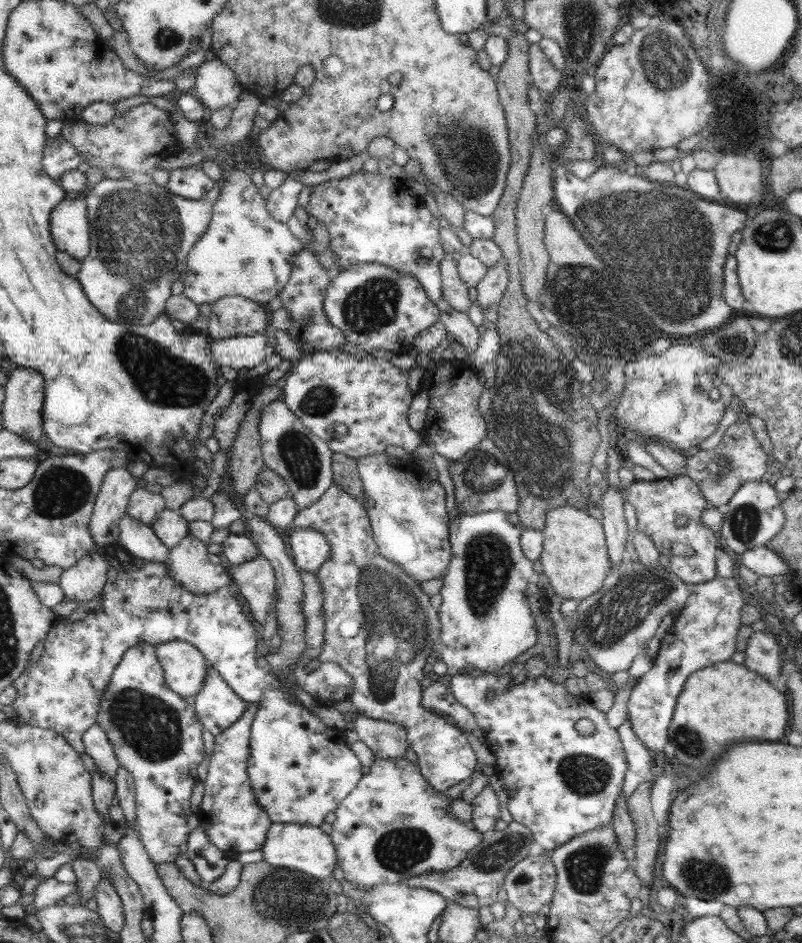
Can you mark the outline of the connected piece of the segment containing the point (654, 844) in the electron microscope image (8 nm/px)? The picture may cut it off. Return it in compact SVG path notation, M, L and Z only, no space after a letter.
M644 781L628 797L628 812L635 824L636 854L632 861L636 876L641 880L644 888L652 886L654 862L658 856L658 848L663 843L660 826L654 818L650 803L651 782Z

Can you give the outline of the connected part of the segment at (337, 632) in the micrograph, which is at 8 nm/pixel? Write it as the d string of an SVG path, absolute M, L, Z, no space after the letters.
M334 482L315 503L297 513L291 527L314 529L322 533L332 547L330 558L315 572L324 593L325 641L319 660L340 665L352 677L353 691L349 700L354 711L368 718L401 724L407 730L408 746L418 756L421 775L437 791L444 792L470 778L478 760L466 735L448 715L437 715L421 705L423 689L420 680L425 676L424 667L432 649L439 643L441 629L437 610L430 604L430 596L400 566L384 559L374 540L367 510Z

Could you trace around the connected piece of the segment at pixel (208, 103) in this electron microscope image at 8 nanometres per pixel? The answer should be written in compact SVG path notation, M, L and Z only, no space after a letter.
M216 58L211 62L205 61L197 68L193 89L195 98L208 111L232 105L239 100L239 94L243 91L234 72Z

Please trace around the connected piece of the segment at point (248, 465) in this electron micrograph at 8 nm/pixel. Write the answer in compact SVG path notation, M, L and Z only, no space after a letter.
M277 385L266 386L252 399L240 423L228 461L228 480L232 480L234 496L246 496L255 486L258 473L265 467L262 460L259 422L263 408L280 398Z

